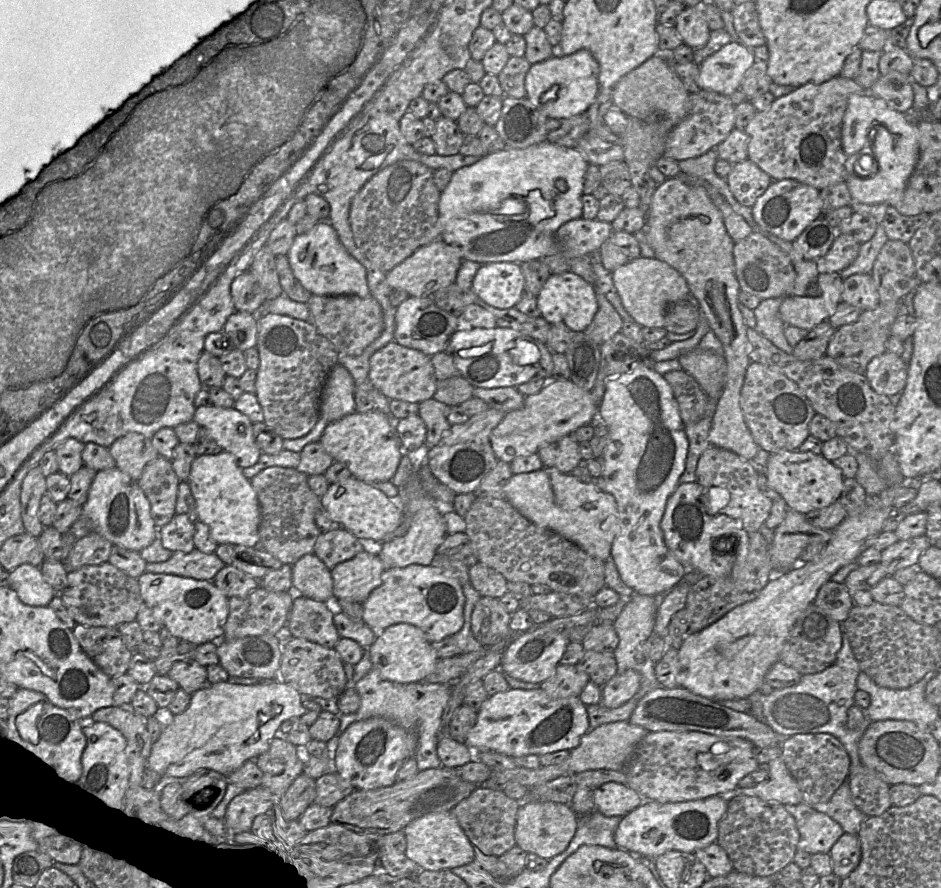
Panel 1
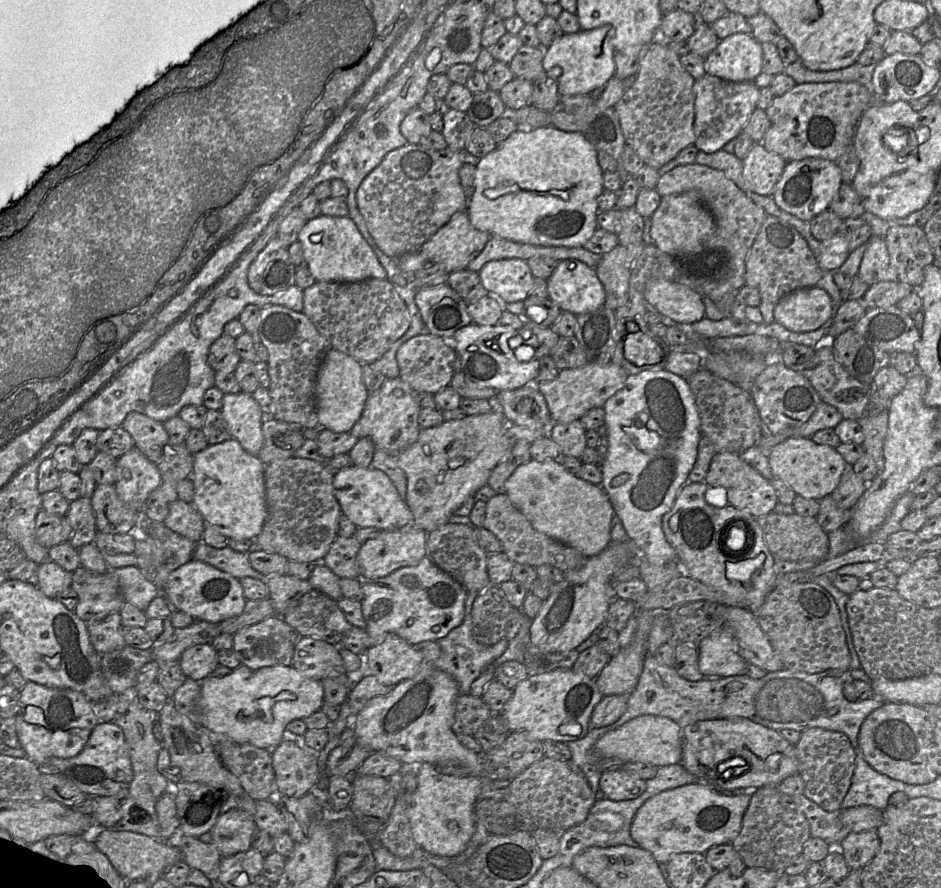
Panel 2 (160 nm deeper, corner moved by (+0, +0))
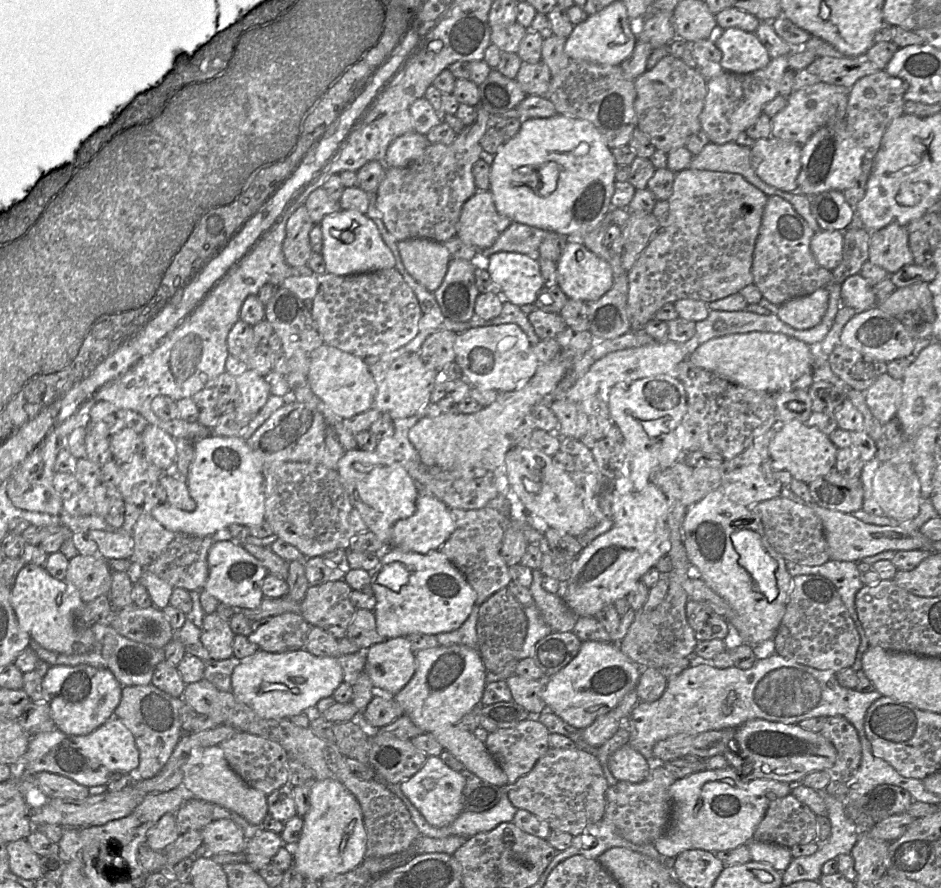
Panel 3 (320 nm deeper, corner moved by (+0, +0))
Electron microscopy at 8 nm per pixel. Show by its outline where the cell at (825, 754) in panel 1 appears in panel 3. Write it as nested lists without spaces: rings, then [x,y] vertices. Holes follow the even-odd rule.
[[[834,716],[826,719],[820,733],[832,742],[837,751],[834,765],[827,770],[830,780],[824,791],[846,801],[850,781],[861,762],[858,731],[845,717]]]

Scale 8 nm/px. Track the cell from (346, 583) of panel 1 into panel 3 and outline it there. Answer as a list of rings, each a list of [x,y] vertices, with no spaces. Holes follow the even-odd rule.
[[[419,495],[415,513],[393,525],[387,548],[427,554],[440,550],[454,529],[454,515],[443,501],[434,496]]]

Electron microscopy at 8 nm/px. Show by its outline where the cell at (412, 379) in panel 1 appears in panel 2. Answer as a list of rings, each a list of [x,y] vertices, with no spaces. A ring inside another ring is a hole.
[[[421,334],[406,341],[397,351],[399,377],[416,393],[436,394],[448,386],[454,374],[455,340]]]

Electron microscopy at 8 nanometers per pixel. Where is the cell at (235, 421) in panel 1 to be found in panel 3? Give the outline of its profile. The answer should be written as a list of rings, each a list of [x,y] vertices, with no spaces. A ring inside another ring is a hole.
[[[249,369],[236,379],[237,389],[242,399],[242,408],[247,413],[257,415],[271,395],[270,384],[266,377],[261,376],[255,370]]]

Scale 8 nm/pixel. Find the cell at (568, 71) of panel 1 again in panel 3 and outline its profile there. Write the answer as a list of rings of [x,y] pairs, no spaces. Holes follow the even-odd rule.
[[[614,1],[603,9],[589,15],[583,23],[574,26],[566,38],[565,53],[571,60],[617,66],[632,53],[637,43],[635,27],[640,21],[633,23],[627,14],[623,2]]]

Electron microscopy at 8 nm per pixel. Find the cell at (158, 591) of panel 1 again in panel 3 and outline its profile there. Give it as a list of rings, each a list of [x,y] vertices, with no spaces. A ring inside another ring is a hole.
[[[228,540],[217,541],[212,545],[208,552],[207,563],[209,572],[202,591],[206,591],[216,598],[219,604],[230,606],[236,611],[257,609],[261,605],[263,600],[261,586],[264,578],[268,575],[268,571],[258,559],[252,556],[242,546],[235,545]]]

